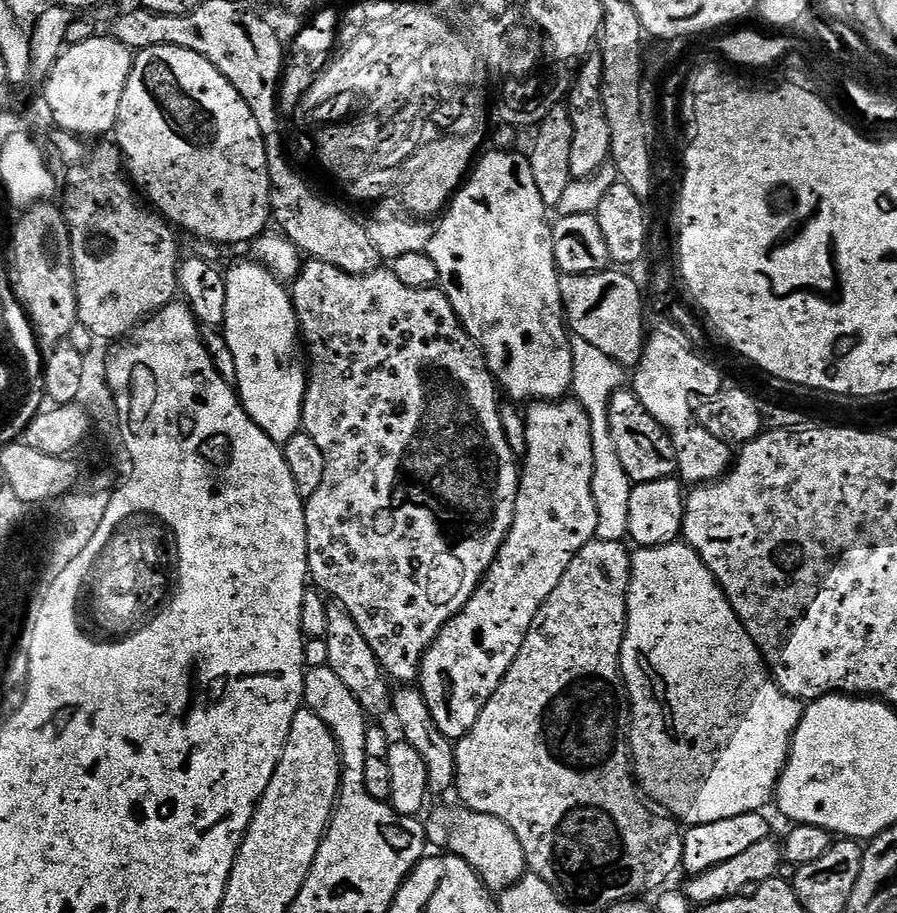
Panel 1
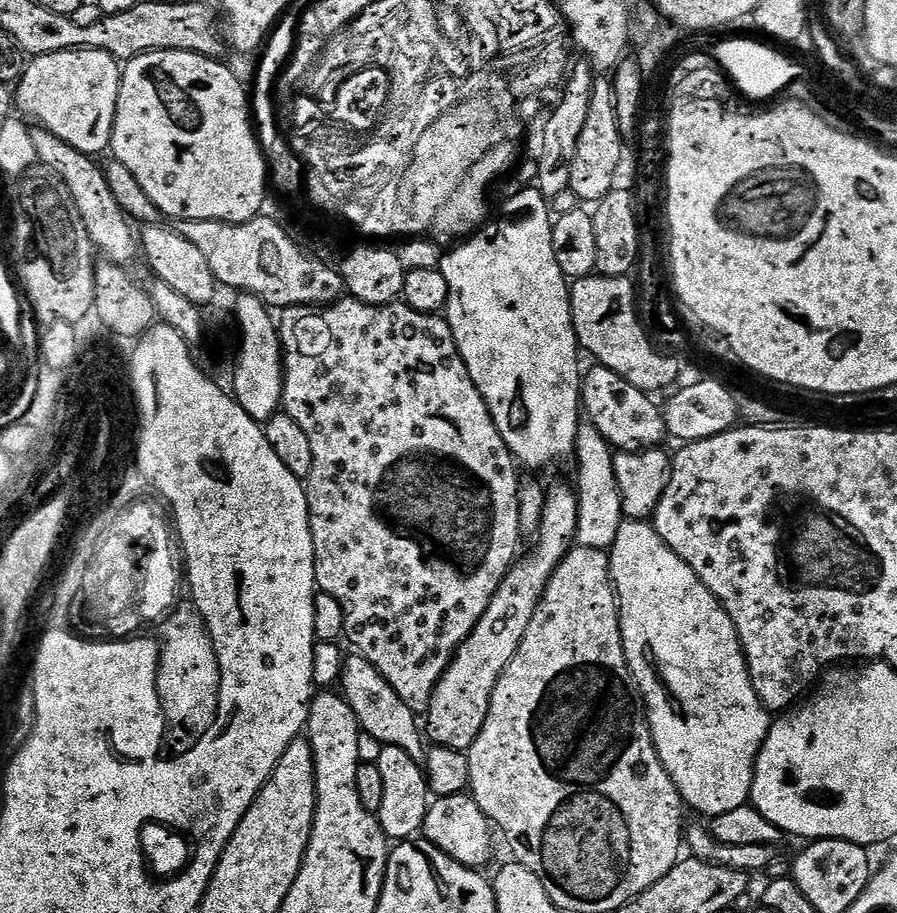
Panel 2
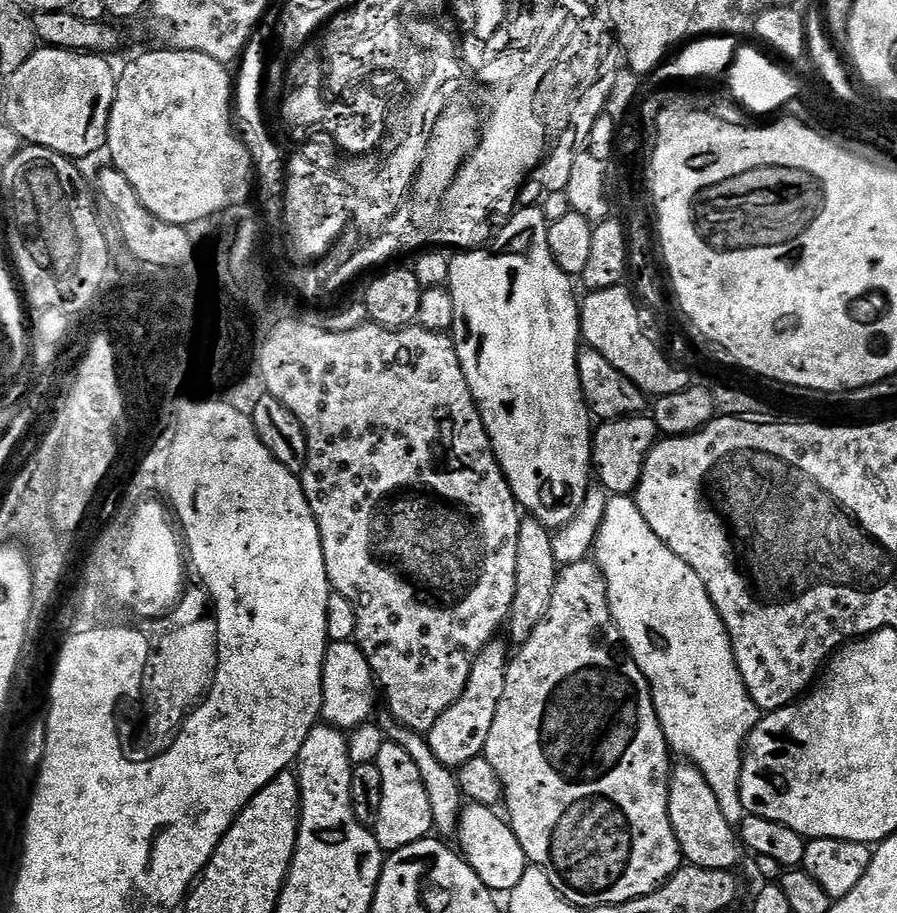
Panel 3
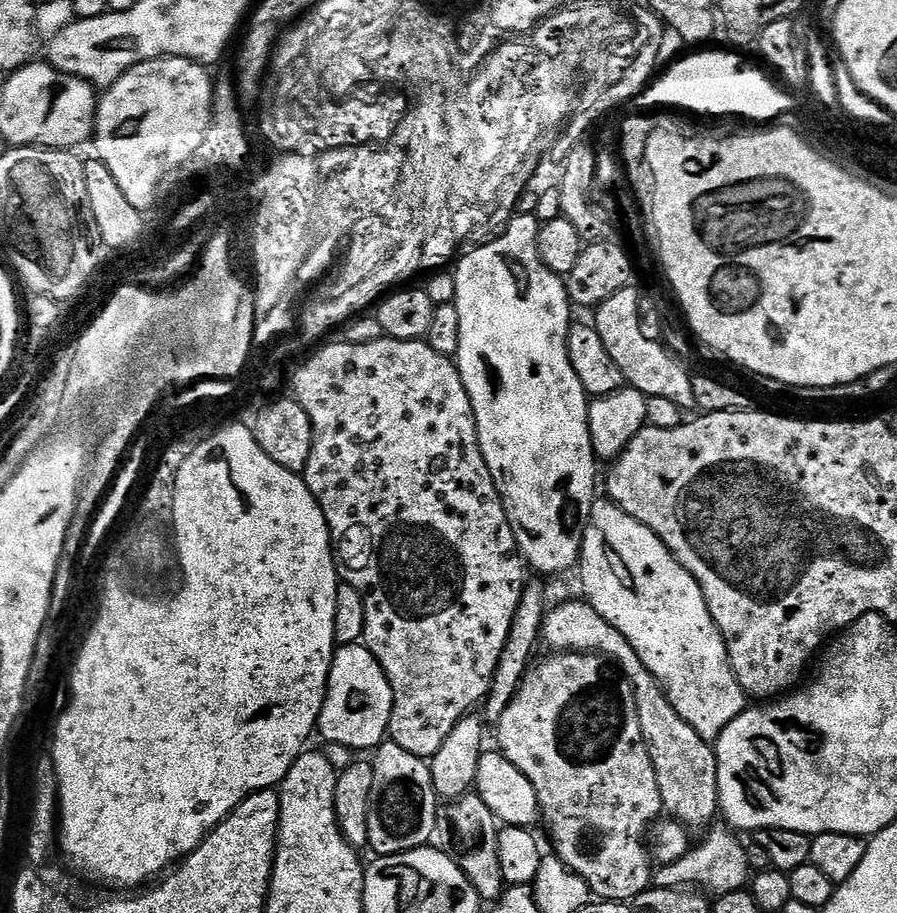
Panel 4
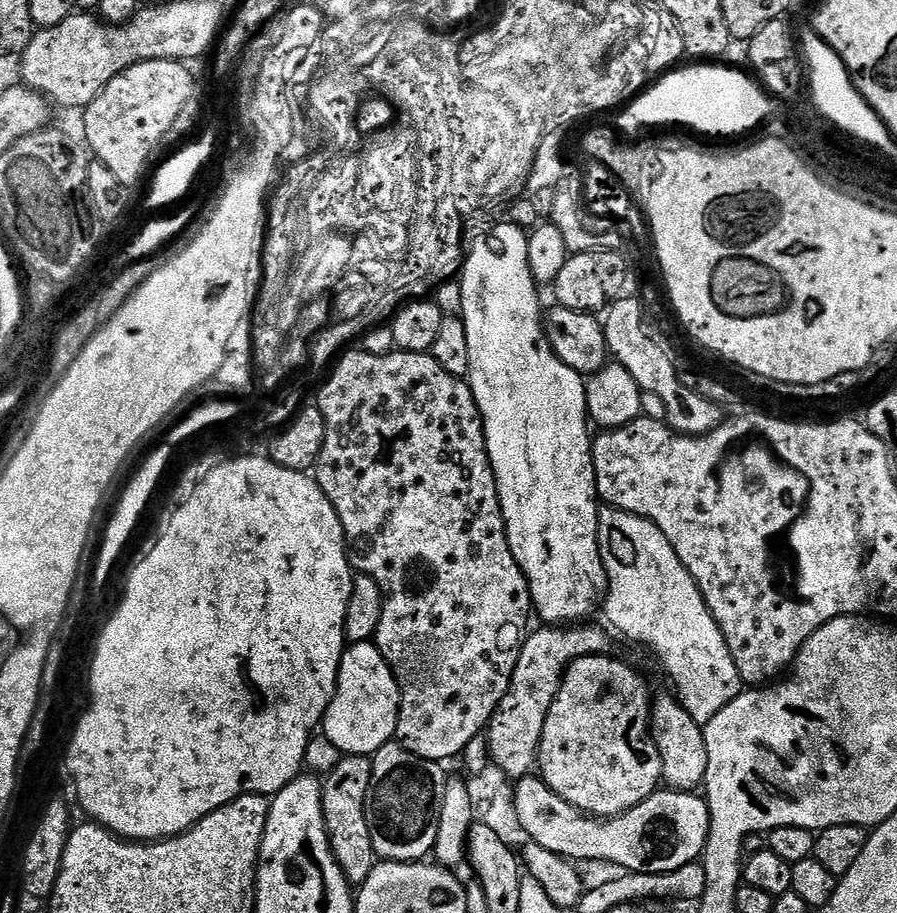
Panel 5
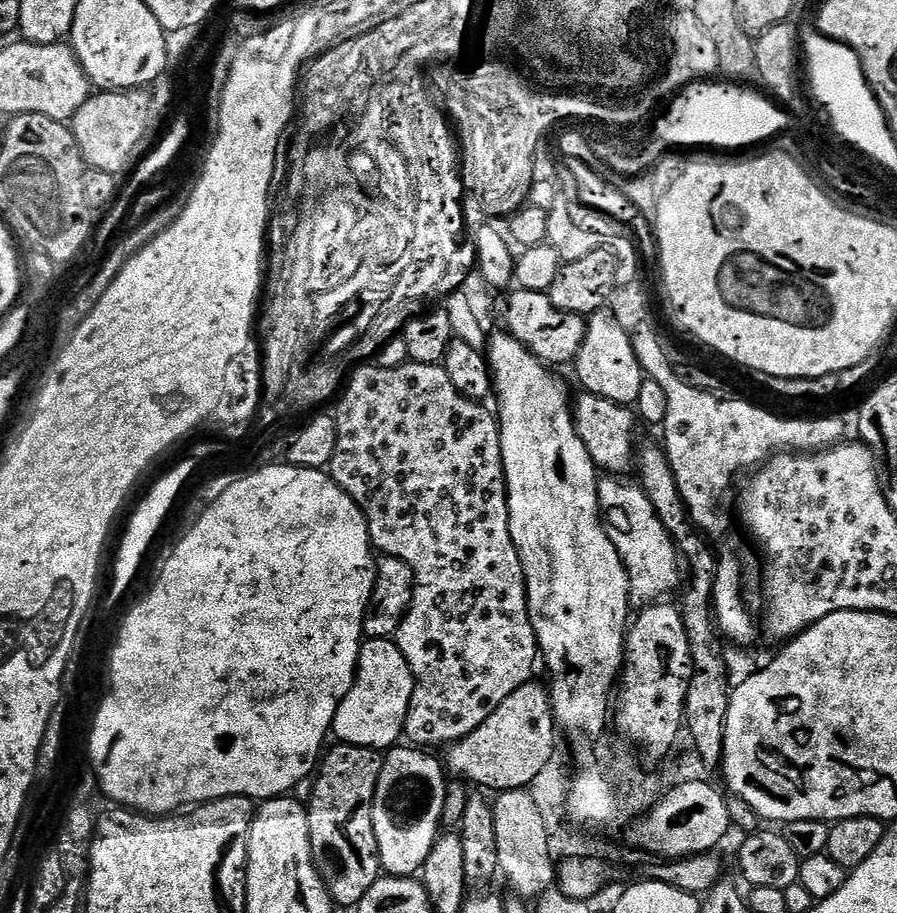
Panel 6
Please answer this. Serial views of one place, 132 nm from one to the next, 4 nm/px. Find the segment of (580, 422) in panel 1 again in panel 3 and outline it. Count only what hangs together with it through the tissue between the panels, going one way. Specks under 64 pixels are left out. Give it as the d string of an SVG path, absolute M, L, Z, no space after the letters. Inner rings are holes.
M497 638L478 654L466 682L466 690L434 722L426 739L434 758L450 769L459 770L463 764L477 759L490 738L490 726L494 726L494 714L498 714L498 702L502 702L502 690L506 690L506 674L510 659L510 648L503 639Z

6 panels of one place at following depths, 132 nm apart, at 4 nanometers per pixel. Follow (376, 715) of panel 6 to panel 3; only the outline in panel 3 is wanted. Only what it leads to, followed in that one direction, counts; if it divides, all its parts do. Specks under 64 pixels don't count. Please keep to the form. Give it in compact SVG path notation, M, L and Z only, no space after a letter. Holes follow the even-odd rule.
M352 640L329 643L322 670L322 706L320 714L325 725L341 730L357 728L373 719L372 711L378 704L376 676L370 670L366 654Z

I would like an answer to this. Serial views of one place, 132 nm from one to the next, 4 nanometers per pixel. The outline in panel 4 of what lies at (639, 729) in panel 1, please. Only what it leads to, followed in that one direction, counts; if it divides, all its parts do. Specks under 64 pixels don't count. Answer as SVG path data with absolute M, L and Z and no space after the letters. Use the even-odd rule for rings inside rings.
M598 498L590 510L590 518L584 531L584 545L580 548L579 572L580 584L584 587L583 599L587 600L590 606L594 606L594 610L598 610L598 614L602 614L602 618L606 618L606 622L610 622L610 626L614 626L614 630L618 630L618 634L622 634L622 638L626 638L626 642L630 642L630 646L634 646L634 652L638 654L638 658L642 658L642 662L646 662L646 668L654 674L654 678L658 678L658 682L664 693L670 698L674 710L678 710L678 714L682 714L682 718L686 718L686 722L690 722L690 726L694 726L694 730L698 730L698 734L703 740L715 742L719 739L722 732L726 730L726 726L730 726L730 722L734 722L734 718L738 718L744 713L745 708L749 707L750 700L734 674L724 636L718 630L718 626L706 606L706 598L702 594L698 582L674 559L672 551L660 541L658 534L654 534L654 530L642 526L642 522L638 522L638 518L630 518L630 514L626 514L626 510L619 508L611 498ZM720 818L715 821L707 829L704 841L700 845L693 847L682 858L678 858L678 862L670 862L669 864L661 864L655 869L654 884L658 888L678 888L681 890L696 889L703 890L705 893L711 894L713 897L721 896L722 894L730 894L739 888L747 889L750 884L750 869L747 860L747 847L742 843L741 837L730 827L727 820Z

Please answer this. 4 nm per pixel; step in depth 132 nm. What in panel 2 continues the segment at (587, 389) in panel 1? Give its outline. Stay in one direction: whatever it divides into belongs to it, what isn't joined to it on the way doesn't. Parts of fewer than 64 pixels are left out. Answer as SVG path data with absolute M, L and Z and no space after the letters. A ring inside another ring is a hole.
M581 423L576 431L576 451L574 461L580 469L576 472L576 484L580 501L578 502L578 530L575 543L581 548L611 549L618 538L618 532L626 522L622 510L622 498L612 461L614 449L602 438L602 434L592 424Z

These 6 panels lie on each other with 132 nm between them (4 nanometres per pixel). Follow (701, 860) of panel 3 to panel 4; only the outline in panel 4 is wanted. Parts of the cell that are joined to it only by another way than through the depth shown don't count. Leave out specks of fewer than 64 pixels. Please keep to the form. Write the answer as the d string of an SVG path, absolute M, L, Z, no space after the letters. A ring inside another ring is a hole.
M568 600L552 610L544 617L543 647L552 648L548 650L556 654L582 652L616 660L636 699L638 726L642 726L642 734L650 750L650 762L654 762L663 811L689 830L707 829L717 819L720 806L715 747L703 740L698 730L694 730L694 726L690 726L678 710L674 710L658 678L654 678L654 674L646 668L646 662L638 658L634 646L630 646L630 642L626 642L626 638L622 638L622 634L618 634L618 630L614 630L614 626L610 626L610 622L606 622L606 618L602 618L602 614L598 614L598 610L594 610L587 600Z

